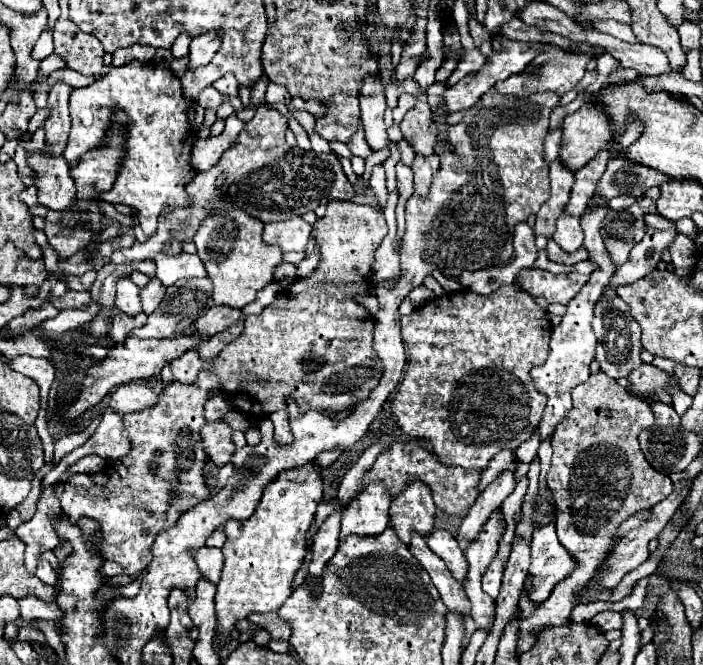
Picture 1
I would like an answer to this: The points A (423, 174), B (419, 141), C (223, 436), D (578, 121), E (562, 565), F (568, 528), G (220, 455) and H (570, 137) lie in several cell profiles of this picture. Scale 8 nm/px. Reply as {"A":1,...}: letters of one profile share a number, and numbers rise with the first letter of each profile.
{"A":1,"B":2,"C":3,"D":4,"E":5,"F":6,"G":3,"H":4}

